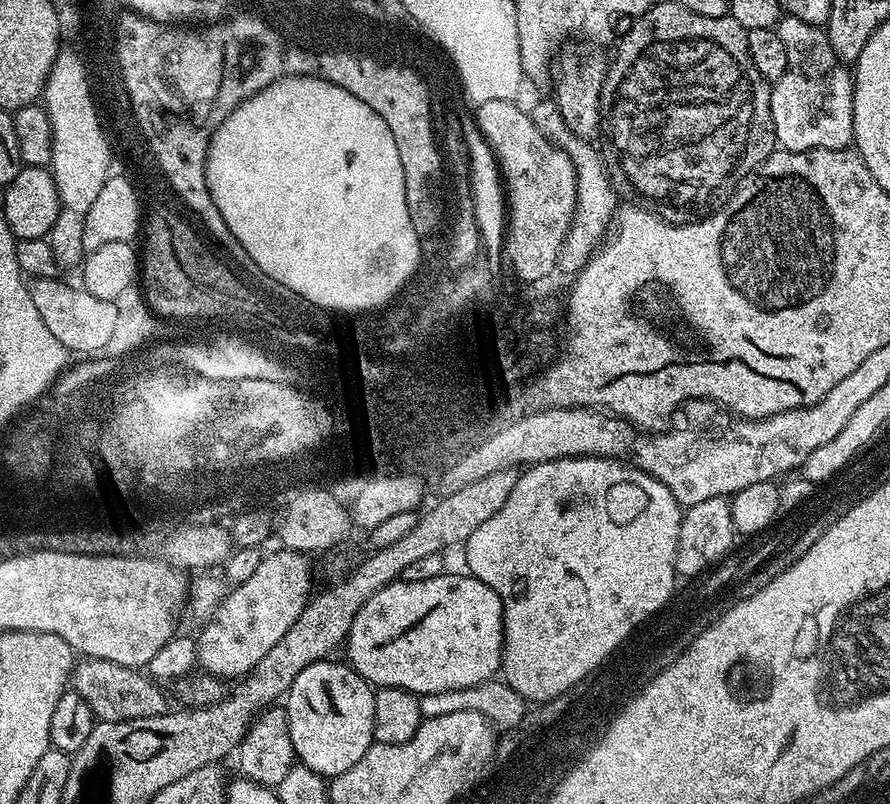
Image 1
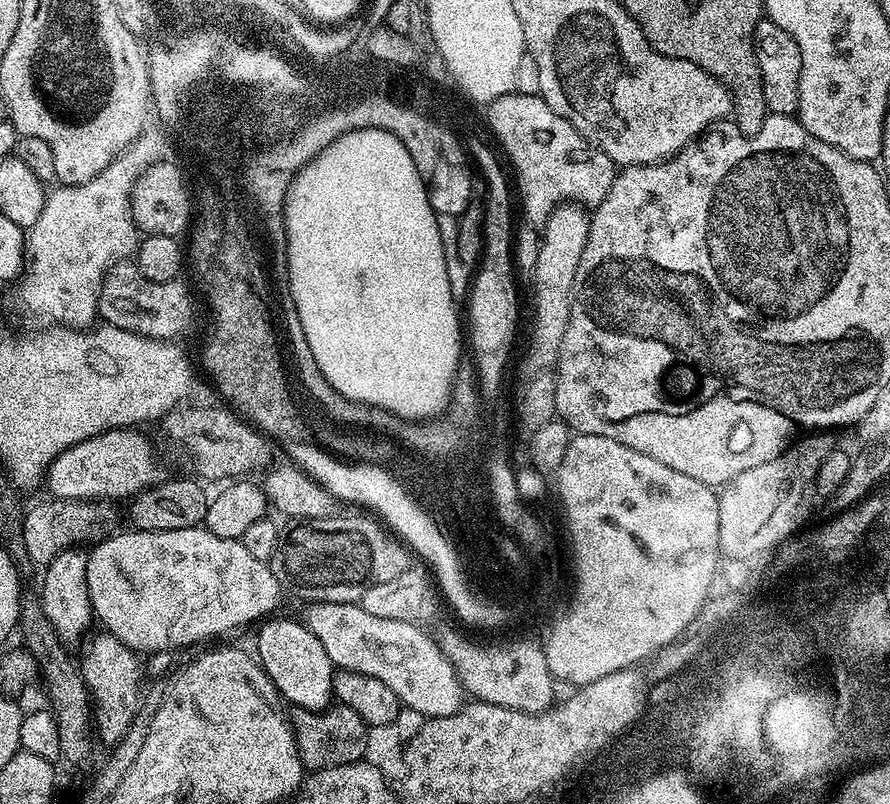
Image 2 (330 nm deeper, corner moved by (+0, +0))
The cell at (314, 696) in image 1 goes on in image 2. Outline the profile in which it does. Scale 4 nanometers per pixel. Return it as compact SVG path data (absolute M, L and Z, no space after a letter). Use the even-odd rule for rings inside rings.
M271 620L264 622L269 624L259 625L260 633L256 636L256 648L260 651L258 660L265 674L272 679L272 685L276 687L281 697L287 703L289 700L289 705L313 710L327 709L334 700L334 665L326 650L322 648L322 642L318 642L318 638L314 638L314 634L310 634L310 630L304 627L303 623L296 621L295 624L292 620Z

